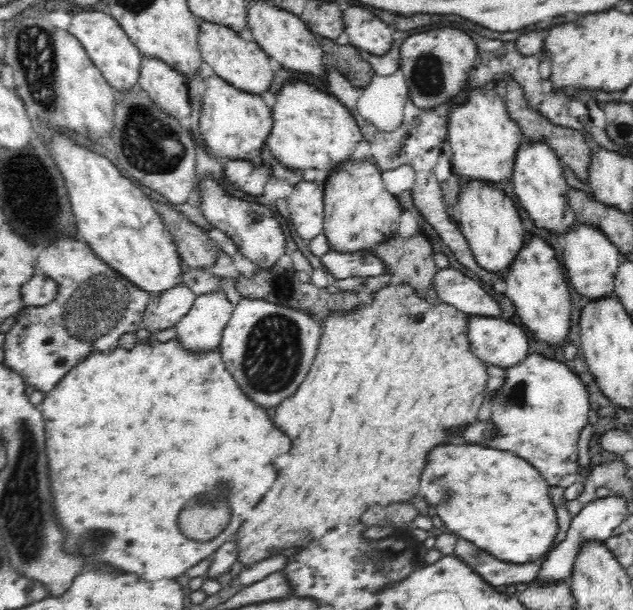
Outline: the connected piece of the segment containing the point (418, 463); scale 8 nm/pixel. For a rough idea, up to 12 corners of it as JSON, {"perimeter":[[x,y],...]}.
{"perimeter":[[385,285],[331,311],[277,408],[291,466],[233,537],[275,554],[321,524],[419,495],[477,420],[469,315]]}

